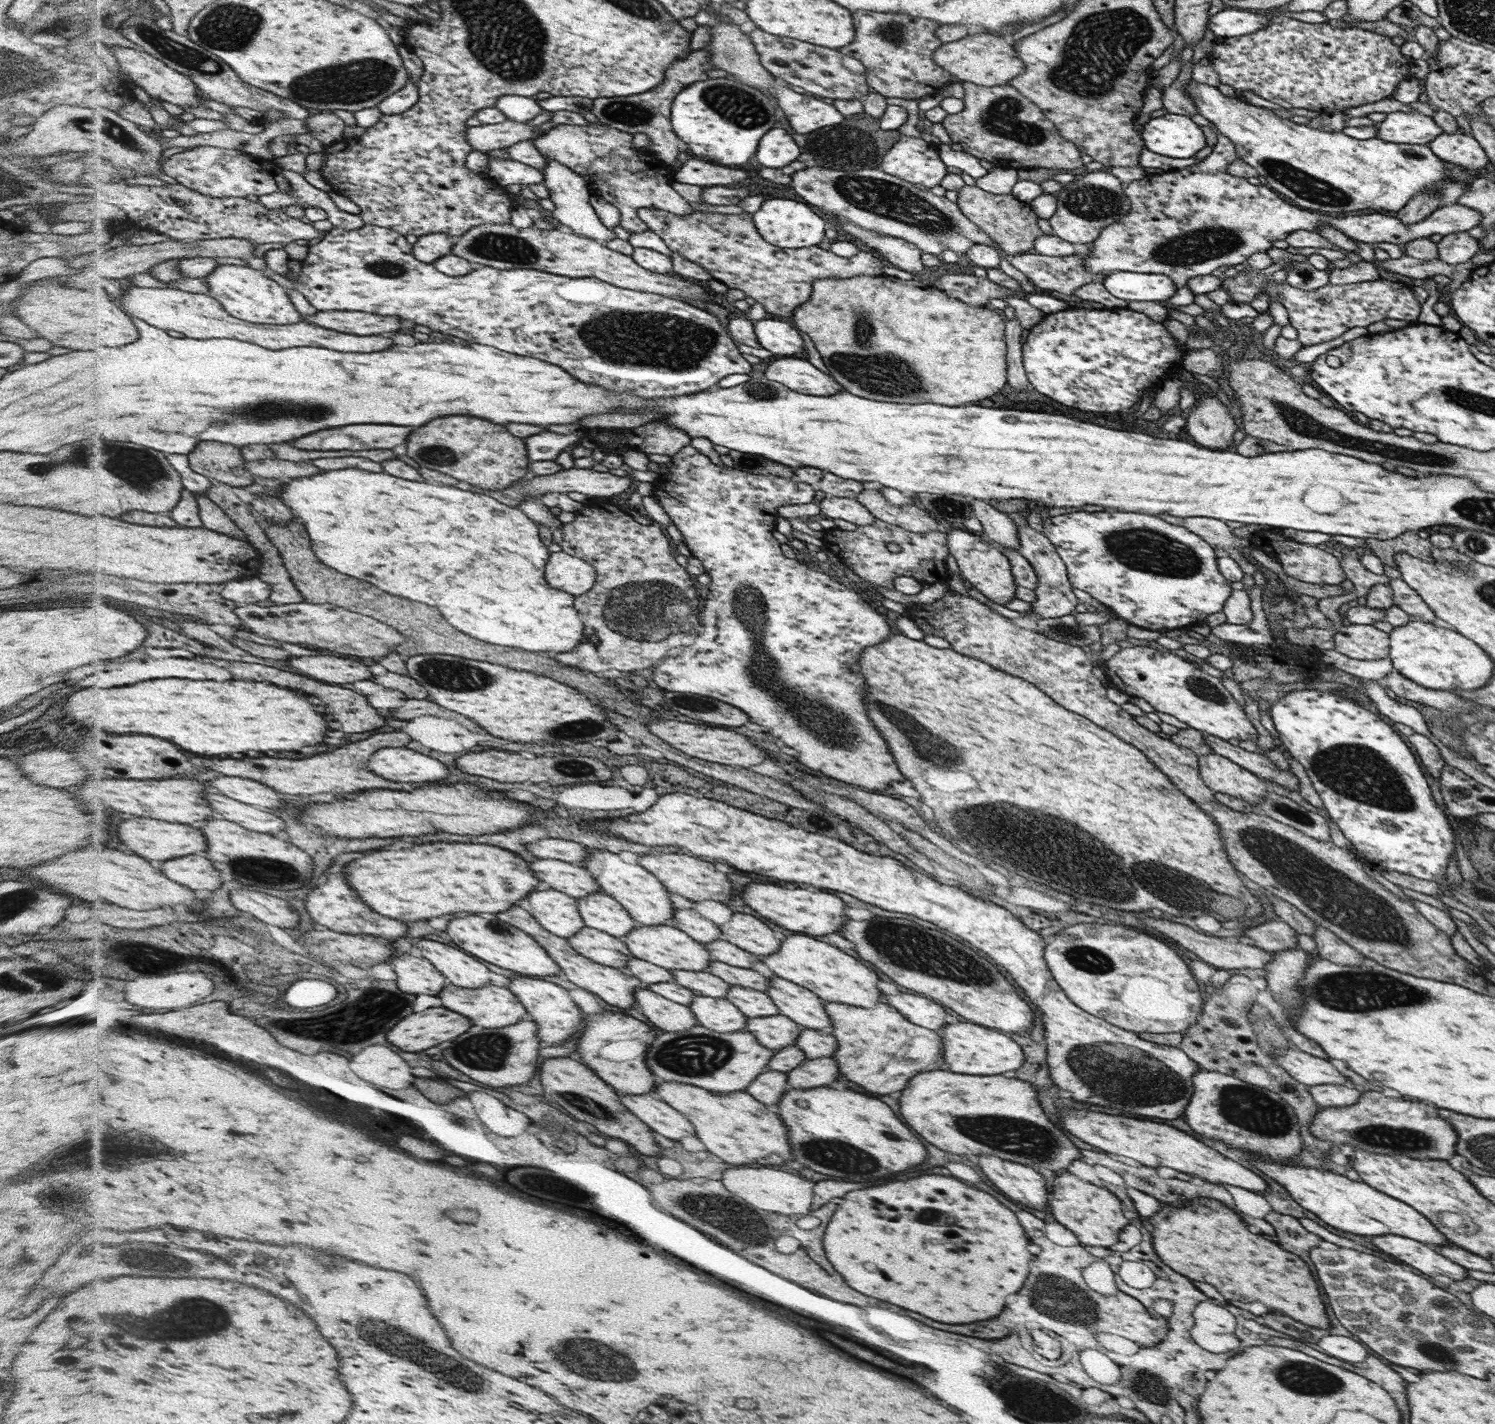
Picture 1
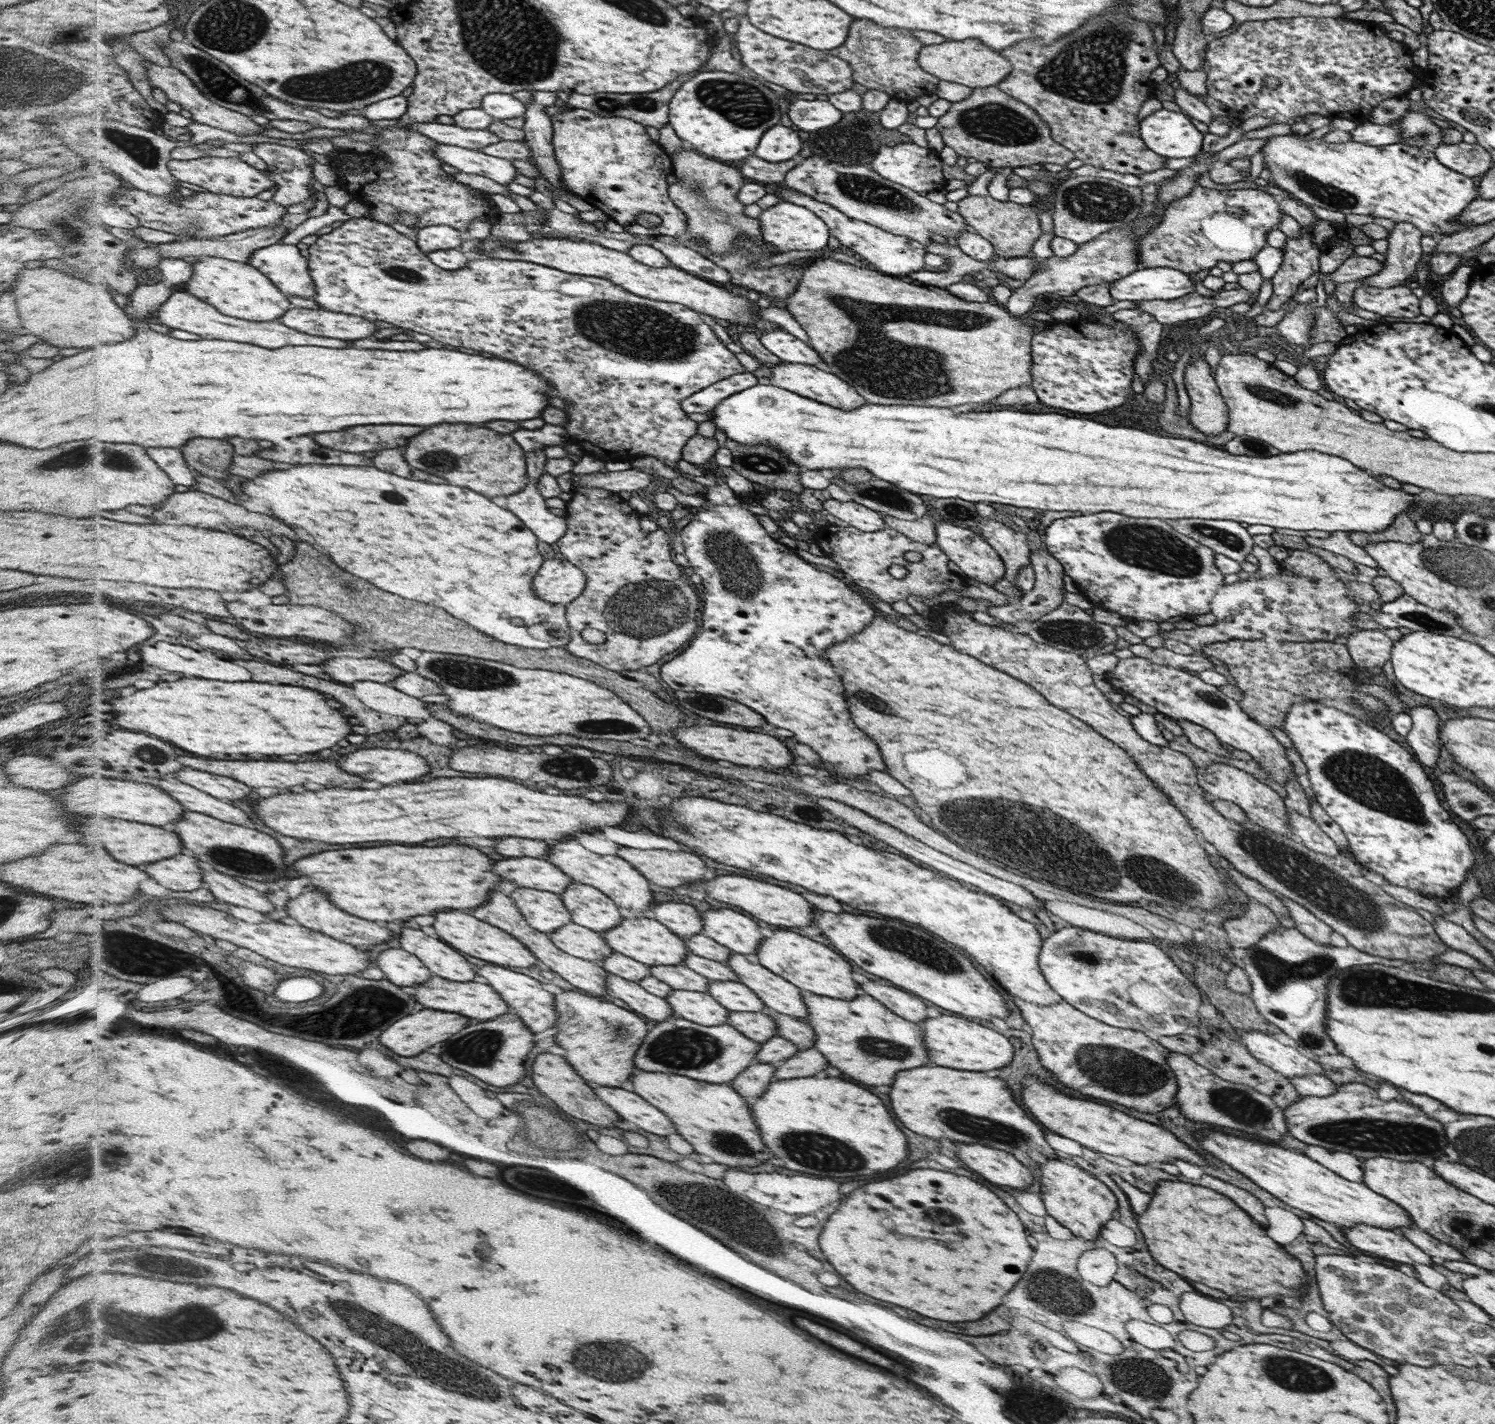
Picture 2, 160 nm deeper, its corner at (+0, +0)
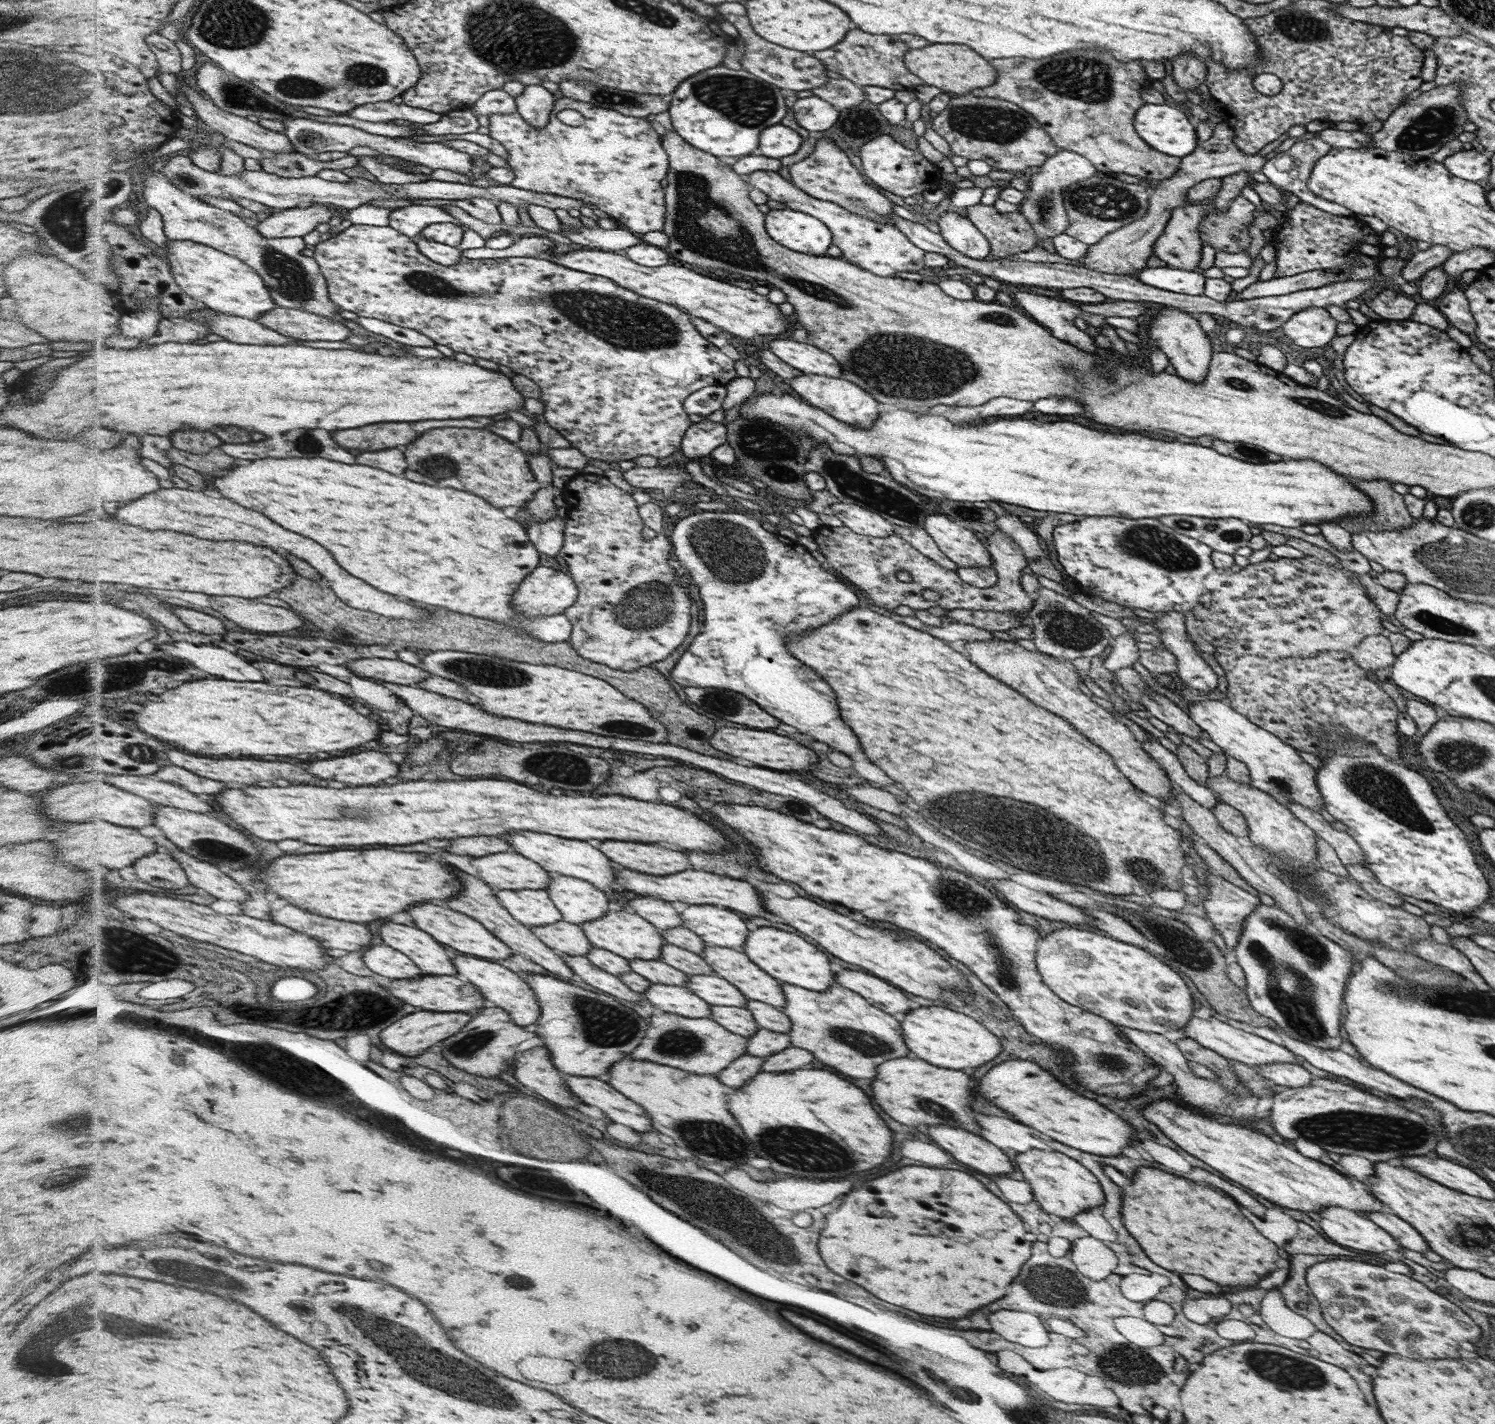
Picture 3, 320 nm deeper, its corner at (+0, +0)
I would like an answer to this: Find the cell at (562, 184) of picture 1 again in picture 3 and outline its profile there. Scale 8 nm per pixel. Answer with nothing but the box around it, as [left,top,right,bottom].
[515,84,556,128]

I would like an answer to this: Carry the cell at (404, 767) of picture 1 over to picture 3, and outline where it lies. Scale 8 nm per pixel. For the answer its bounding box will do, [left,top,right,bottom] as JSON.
[312,752,399,786]

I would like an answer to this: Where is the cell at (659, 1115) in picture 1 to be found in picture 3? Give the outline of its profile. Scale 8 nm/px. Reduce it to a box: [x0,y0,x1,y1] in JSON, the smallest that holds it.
[566,1075,654,1132]

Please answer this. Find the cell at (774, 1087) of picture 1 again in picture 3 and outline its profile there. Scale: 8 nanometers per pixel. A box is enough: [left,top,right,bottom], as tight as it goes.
[716,1052,762,1089]

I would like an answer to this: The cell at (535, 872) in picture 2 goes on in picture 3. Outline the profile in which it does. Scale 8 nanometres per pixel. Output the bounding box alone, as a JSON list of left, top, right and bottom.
[470,851,552,890]

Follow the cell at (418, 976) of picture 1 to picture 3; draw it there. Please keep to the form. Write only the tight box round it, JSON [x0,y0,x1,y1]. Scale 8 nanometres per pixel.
[363,944,424,979]

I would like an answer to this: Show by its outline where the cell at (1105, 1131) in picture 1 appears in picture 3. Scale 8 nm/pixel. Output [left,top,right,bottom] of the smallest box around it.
[978,1060,1136,1156]

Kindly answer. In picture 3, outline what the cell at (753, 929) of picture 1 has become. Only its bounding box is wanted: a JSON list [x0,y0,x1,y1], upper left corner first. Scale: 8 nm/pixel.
[679,905,750,948]

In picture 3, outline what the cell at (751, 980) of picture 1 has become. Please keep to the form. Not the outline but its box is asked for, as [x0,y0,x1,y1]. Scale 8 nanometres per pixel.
[660,944,716,975]

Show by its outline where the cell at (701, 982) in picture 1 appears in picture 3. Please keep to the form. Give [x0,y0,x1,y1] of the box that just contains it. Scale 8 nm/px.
[630,960,689,986]

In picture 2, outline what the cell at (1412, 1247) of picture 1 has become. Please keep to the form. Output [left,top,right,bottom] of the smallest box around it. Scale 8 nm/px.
[1340,1224,1438,1267]

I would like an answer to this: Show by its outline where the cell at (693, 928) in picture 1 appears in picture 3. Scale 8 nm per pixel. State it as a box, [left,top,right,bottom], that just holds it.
[624,897,682,931]

